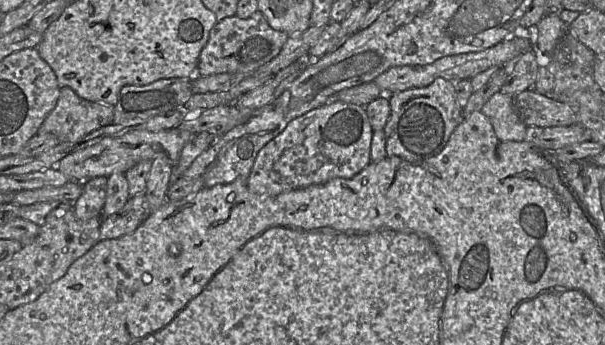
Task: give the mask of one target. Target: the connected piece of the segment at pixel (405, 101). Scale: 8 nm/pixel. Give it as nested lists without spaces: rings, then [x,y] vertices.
[[[436,78],[425,87],[409,88],[389,94],[390,115],[384,127],[387,156],[398,156],[407,161],[423,161],[436,156],[445,147],[451,134],[462,120],[462,108],[455,98],[454,81]]]

